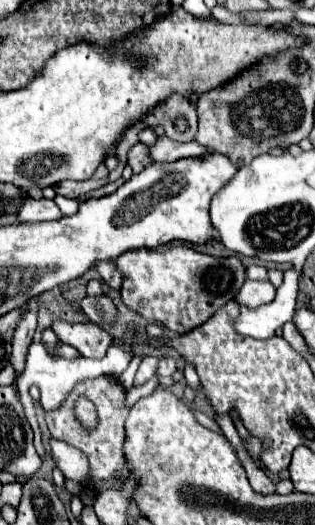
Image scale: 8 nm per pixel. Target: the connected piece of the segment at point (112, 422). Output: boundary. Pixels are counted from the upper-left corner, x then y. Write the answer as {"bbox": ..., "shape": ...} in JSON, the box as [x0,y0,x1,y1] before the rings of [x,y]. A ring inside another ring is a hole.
{"bbox":[47,375,127,481],"shape":[[[103,375],[103,377],[97,377],[97,379],[89,379],[89,381],[83,381],[79,383],[79,391],[77,387],[71,391],[71,395],[65,399],[63,407],[59,411],[49,411],[47,413],[47,427],[51,431],[51,437],[53,439],[59,439],[59,441],[65,441],[77,449],[81,449],[87,457],[89,457],[89,463],[91,463],[91,477],[95,481],[99,479],[109,479],[113,477],[117,471],[123,469],[123,423],[127,419],[127,407],[123,405],[123,399],[125,399],[125,389],[123,385],[113,377],[113,375]],[[79,397],[87,397],[89,401],[93,401],[95,409],[97,409],[97,427],[93,431],[85,429],[79,419],[75,417],[75,401]]]}

